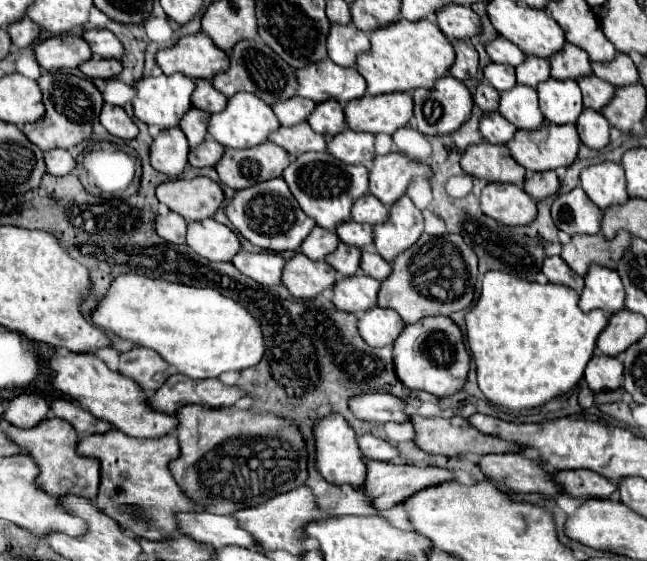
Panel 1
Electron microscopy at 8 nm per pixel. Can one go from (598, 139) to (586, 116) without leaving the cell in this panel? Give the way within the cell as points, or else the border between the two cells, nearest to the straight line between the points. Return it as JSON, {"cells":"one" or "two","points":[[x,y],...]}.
{"cells":"one","points":[[591,128]]}

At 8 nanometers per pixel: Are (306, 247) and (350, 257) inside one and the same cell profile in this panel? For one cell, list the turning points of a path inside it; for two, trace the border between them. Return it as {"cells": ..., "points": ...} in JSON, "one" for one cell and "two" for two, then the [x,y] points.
{"cells":"two","points":[[325,259],[327,256],[329,256],[329,254],[332,254],[333,252],[337,251],[337,248],[339,247],[339,244],[341,244],[341,242]]}

